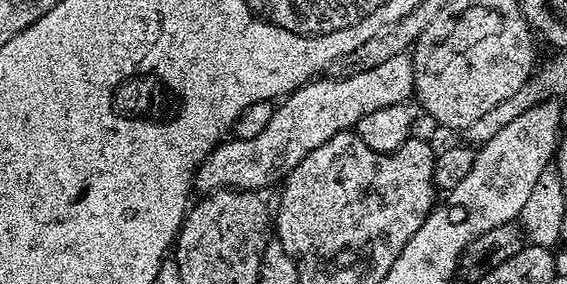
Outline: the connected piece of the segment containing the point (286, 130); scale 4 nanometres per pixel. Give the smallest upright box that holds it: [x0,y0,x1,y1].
[194,52,414,194]

